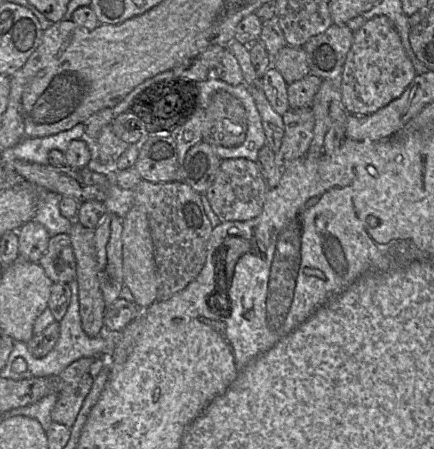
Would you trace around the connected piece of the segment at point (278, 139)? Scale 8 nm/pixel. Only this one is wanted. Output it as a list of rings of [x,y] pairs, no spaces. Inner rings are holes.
[[[248,84],[245,85],[252,95],[260,113],[262,126],[266,136],[266,145],[268,145],[271,150],[276,153],[280,149],[285,133],[283,118],[272,108],[261,87]]]

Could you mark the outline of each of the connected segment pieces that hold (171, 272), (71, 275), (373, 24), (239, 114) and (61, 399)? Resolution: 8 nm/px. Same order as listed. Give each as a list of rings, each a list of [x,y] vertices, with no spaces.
[[[141,180],[133,191],[134,204],[145,212],[153,241],[157,274],[157,301],[167,301],[184,289],[204,267],[213,227],[200,194],[183,181],[152,183]]]
[[[66,233],[51,236],[48,246],[37,262],[53,283],[67,283],[76,278],[76,259],[70,236]]]
[[[385,16],[369,19],[354,33],[343,65],[341,93],[345,110],[356,116],[372,114],[400,97],[416,75],[393,23]]]
[[[225,91],[216,92],[205,110],[202,141],[233,148],[244,142],[246,133],[247,116],[241,101]]]
[[[86,373],[78,382],[73,382],[65,386],[58,394],[56,404],[52,409],[52,421],[71,428],[92,387],[93,381],[94,378],[91,374]]]

